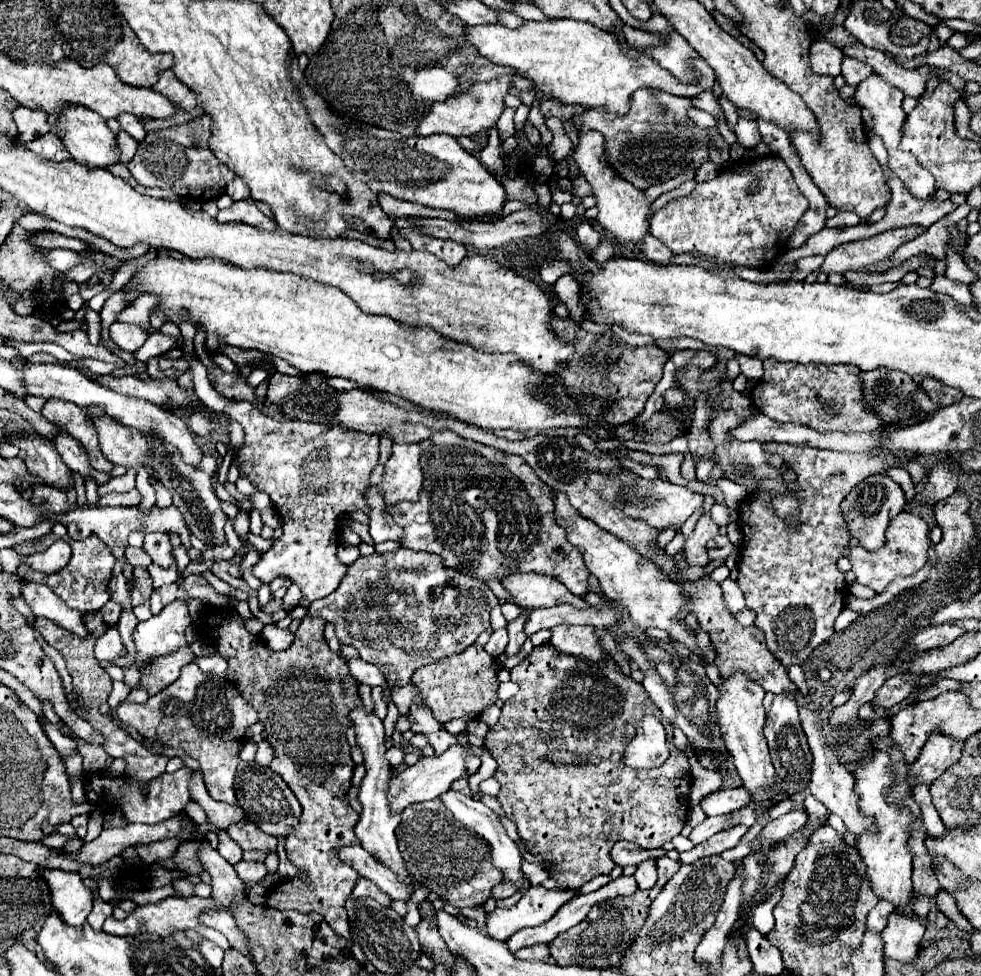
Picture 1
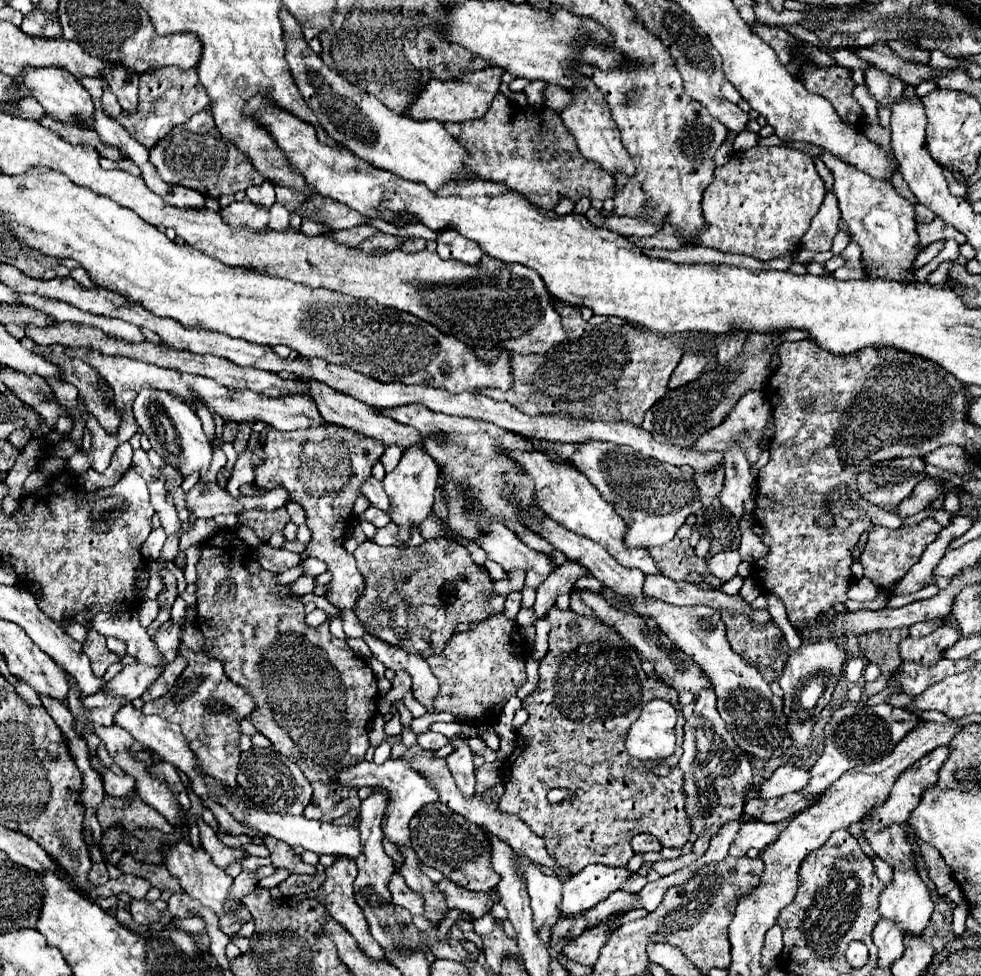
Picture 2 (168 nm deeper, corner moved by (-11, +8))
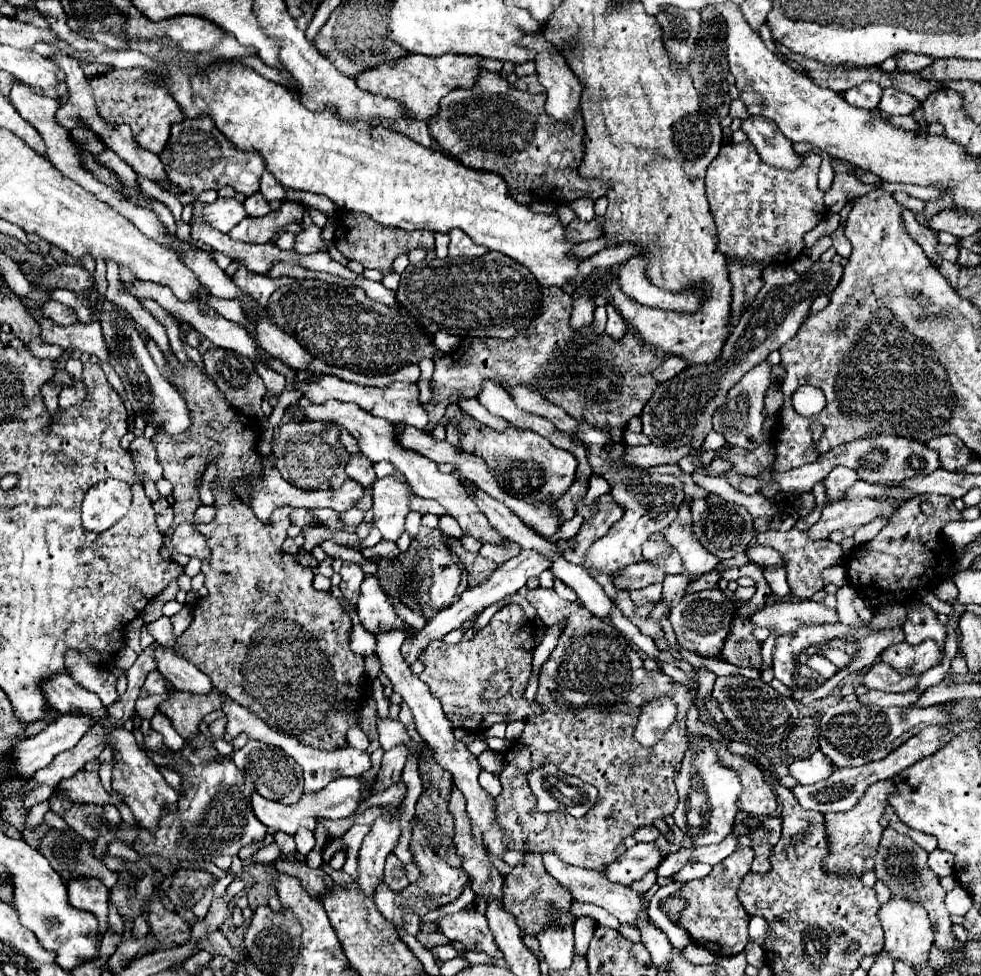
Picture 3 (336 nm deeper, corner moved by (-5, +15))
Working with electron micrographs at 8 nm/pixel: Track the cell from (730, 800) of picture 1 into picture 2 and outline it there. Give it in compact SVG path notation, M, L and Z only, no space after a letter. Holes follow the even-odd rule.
M781 766L773 772L769 780L763 780L757 786L757 796L759 798L777 798L785 796L789 792L801 790L809 780L809 772L793 766Z

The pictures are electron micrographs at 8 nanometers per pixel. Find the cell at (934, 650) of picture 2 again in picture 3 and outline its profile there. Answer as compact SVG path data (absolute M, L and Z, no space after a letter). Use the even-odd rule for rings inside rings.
M903 641L885 649L879 659L901 675L921 675L941 661L941 649L935 641L923 641L921 645L909 645Z

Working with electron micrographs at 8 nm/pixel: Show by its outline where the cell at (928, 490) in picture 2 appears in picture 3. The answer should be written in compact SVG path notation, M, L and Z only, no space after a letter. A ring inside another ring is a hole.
M853 497L853 499L843 499L839 503L823 507L821 519L807 531L811 541L821 541L829 539L833 531L843 531L847 527L861 527L869 521L873 521L877 515L887 515L891 517L895 511L895 505L889 501L879 501L879 499L869 499L869 497Z

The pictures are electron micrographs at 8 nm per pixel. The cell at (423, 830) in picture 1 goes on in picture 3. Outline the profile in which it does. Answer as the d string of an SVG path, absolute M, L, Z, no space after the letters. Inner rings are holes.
M413 819L413 823L415 823L415 827L413 827L413 837L411 837L411 853L413 853L413 857L415 857L415 865L417 865L419 871L421 871L421 877L419 877L417 883L409 884L409 886L397 893L397 905L405 905L405 909L409 909L409 913L423 916L438 906L443 906L445 903L449 903L449 901L455 901L455 899L463 893L463 887L467 885L469 875L467 875L463 869L449 867L449 865L433 851L433 847L429 847L429 829L427 829L425 825L421 825L417 819ZM424 895L429 895L430 900L423 902L421 897ZM416 896L417 901L409 904L408 899Z

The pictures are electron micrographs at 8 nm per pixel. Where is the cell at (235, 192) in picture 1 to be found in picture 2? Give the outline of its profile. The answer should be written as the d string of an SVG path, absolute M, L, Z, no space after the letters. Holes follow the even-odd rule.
M263 182L259 186L251 186L245 190L247 198L255 204L261 204L265 208L269 208L273 202L275 202L275 190L273 190L273 184L271 182Z

